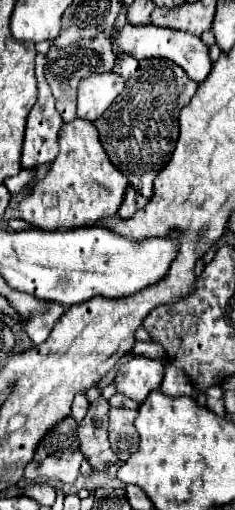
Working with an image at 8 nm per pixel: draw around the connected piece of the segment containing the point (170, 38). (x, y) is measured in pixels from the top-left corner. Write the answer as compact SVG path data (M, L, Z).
M126 24L122 28L122 32L118 34L118 38L116 38L114 50L130 54L130 56L134 56L138 60L144 60L144 58L168 58L168 60L176 62L180 68L184 68L184 72L198 84L202 84L206 80L206 74L210 74L210 68L212 68L210 48L198 36L188 34L188 32L180 32L180 30L158 28L154 24L146 24L146 26Z

